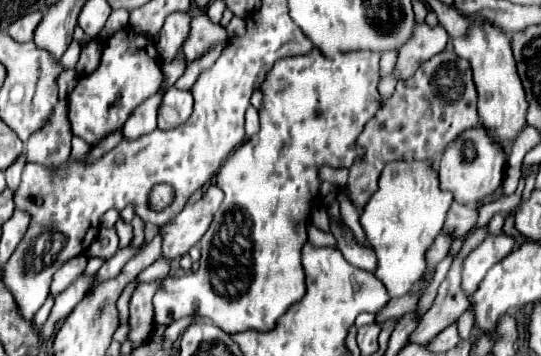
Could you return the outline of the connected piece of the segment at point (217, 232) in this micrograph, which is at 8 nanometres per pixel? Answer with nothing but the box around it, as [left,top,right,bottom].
[153,48,381,334]

